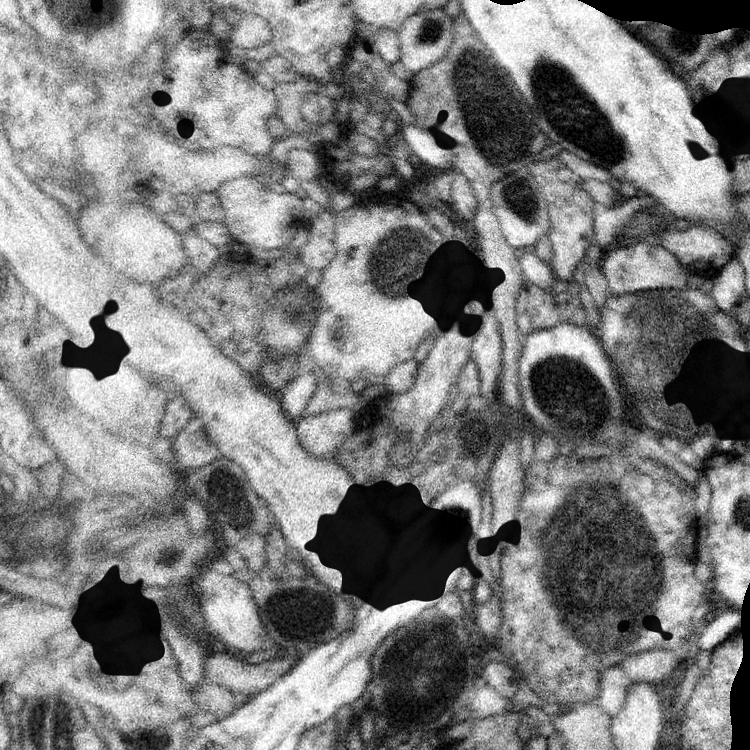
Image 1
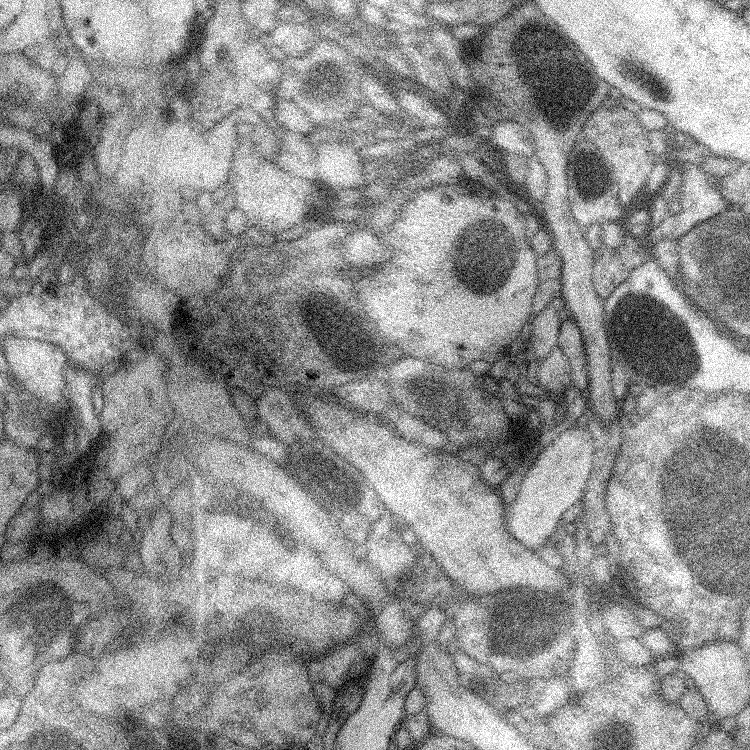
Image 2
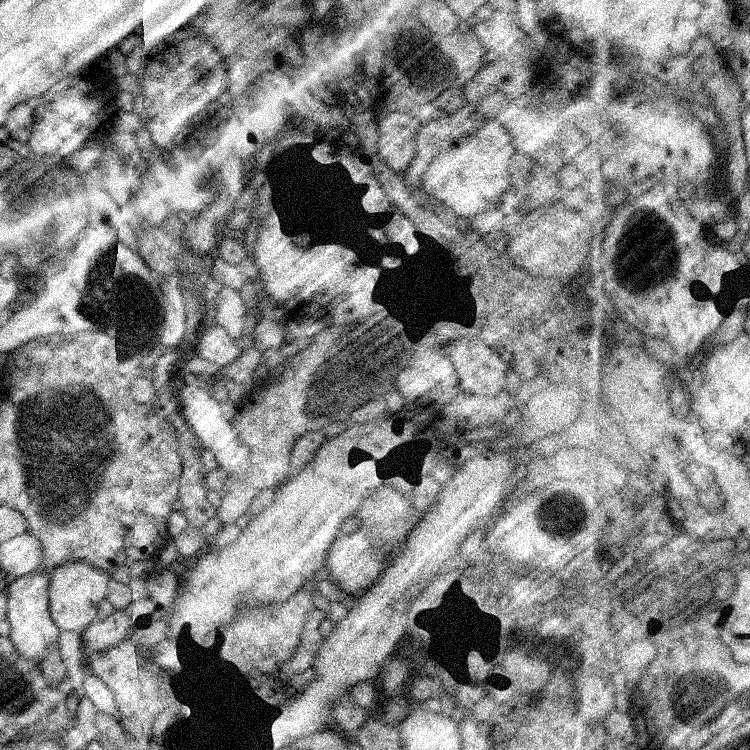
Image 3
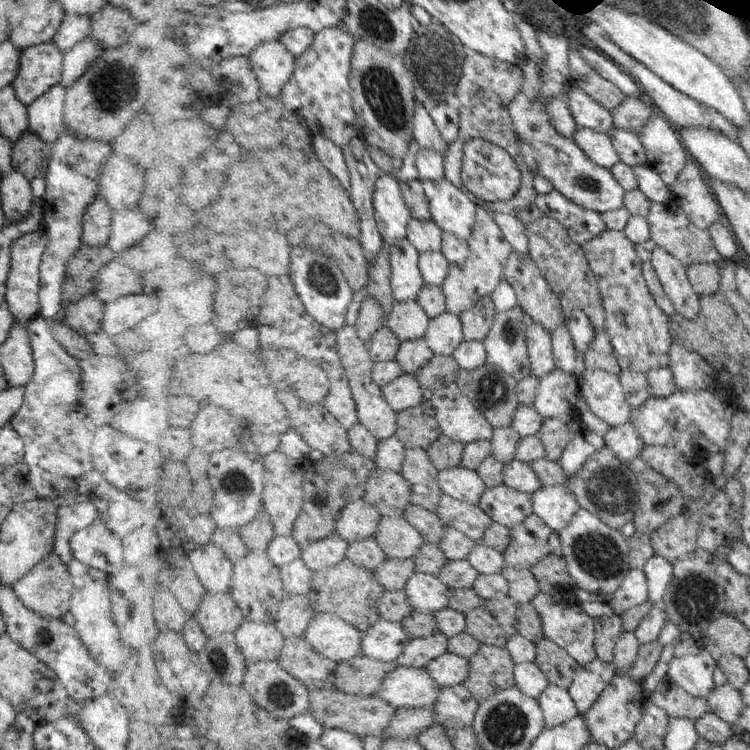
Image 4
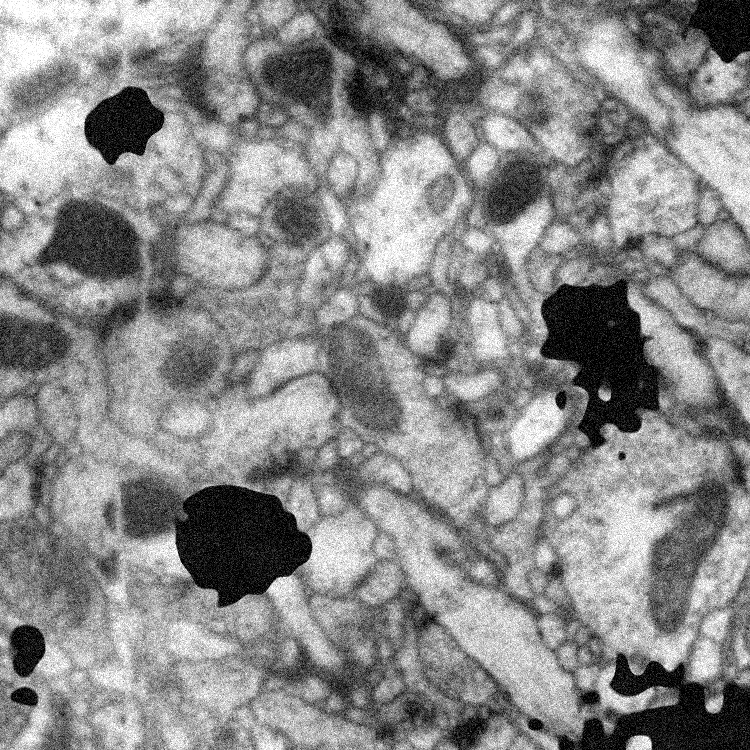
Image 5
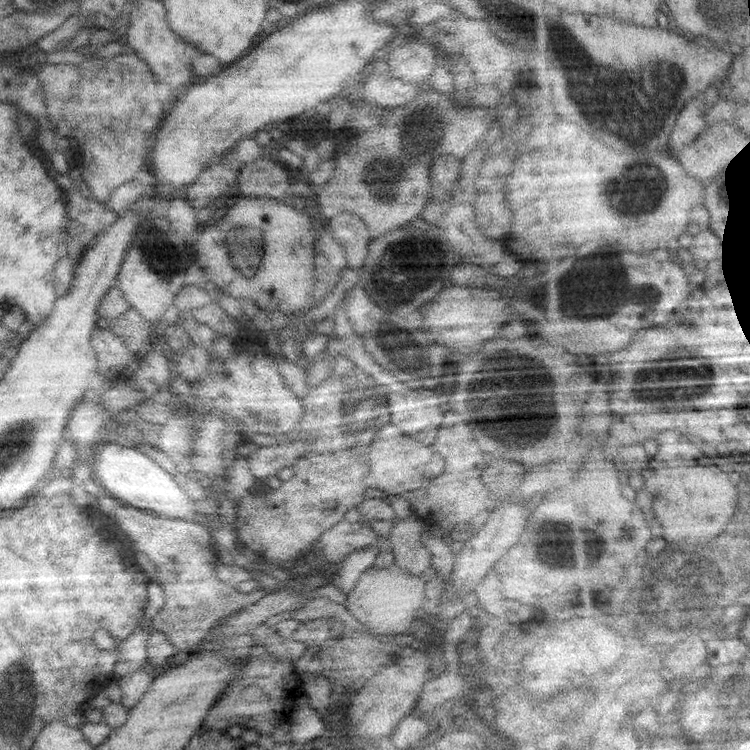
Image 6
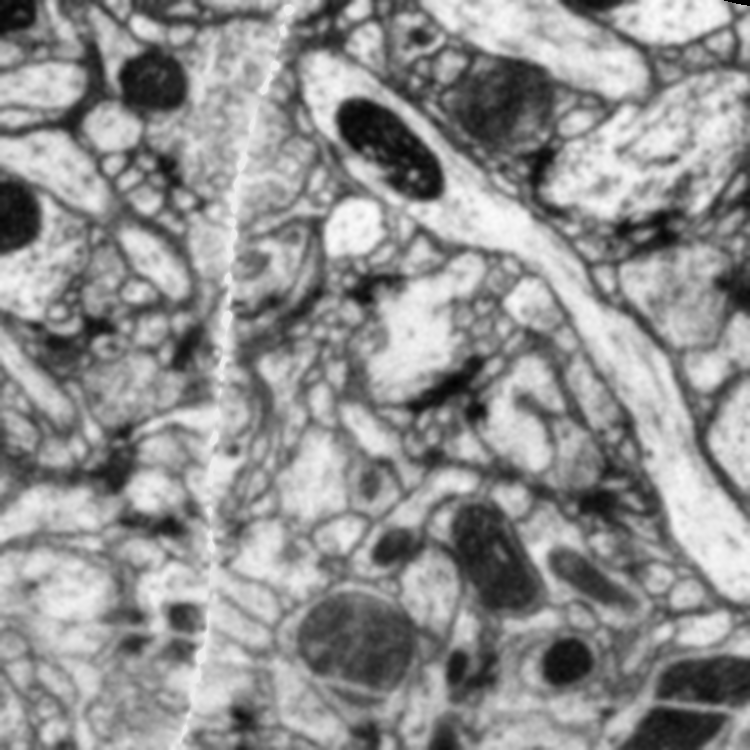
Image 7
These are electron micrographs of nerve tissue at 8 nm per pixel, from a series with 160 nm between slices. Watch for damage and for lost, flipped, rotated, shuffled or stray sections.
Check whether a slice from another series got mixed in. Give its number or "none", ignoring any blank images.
4

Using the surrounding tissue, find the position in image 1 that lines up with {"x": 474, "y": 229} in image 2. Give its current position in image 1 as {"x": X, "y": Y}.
{"x": 393, "y": 235}

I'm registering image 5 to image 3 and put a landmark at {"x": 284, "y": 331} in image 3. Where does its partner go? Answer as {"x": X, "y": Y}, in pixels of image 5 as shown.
{"x": 422, "y": 345}

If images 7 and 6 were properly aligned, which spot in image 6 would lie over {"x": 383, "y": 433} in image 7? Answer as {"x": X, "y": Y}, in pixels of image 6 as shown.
{"x": 323, "y": 402}

